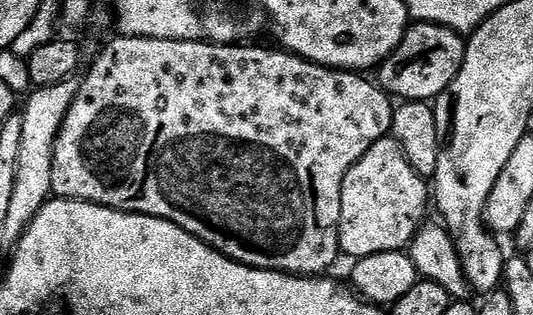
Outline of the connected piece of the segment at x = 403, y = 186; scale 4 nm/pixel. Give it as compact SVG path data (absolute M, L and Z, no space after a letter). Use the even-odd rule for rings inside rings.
M385 137L377 141L374 145L370 145L370 149L366 149L366 153L358 162L349 169L346 177L342 181L342 217L340 218L340 249L345 256L349 255L349 260L365 259L374 253L390 253L391 251L404 251L408 244L416 235L416 230L420 228L420 224L425 222L429 207L430 211L430 187L429 184L420 176L419 173L410 165L410 161L406 161L406 157L402 153L402 149L391 137Z

